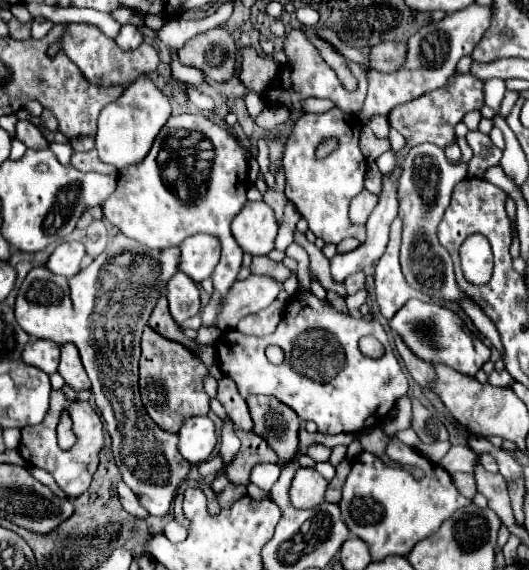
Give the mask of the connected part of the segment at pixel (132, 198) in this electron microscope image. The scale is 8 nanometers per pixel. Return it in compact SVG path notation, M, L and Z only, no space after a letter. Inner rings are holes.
M182 113L168 119L168 123L160 129L158 137L154 139L150 153L140 163L128 165L124 171L118 173L118 187L104 201L102 209L104 209L104 217L112 225L116 225L126 237L146 247L168 249L168 247L180 245L186 237L196 235L196 233L210 233L220 239L222 257L220 257L220 265L216 265L216 271L214 271L214 293L210 297L210 303L202 311L202 325L208 327L218 315L218 299L228 293L242 265L242 249L238 247L230 231L230 223L236 217L236 213L242 209L242 205L246 203L248 187L250 187L248 155L246 155L246 149L236 141L236 137L224 131L222 127L218 127L214 121L210 121L202 113Z

